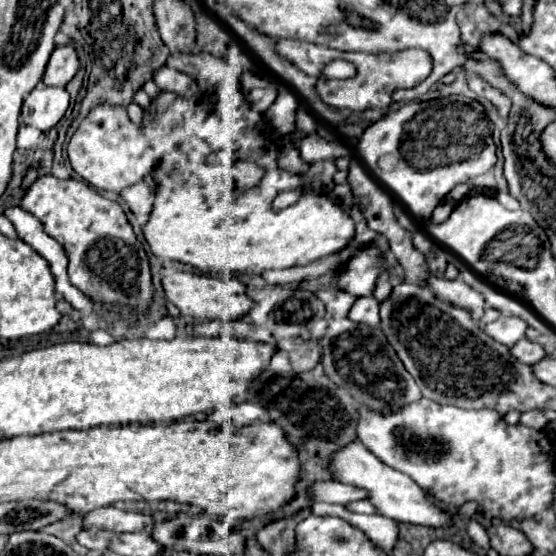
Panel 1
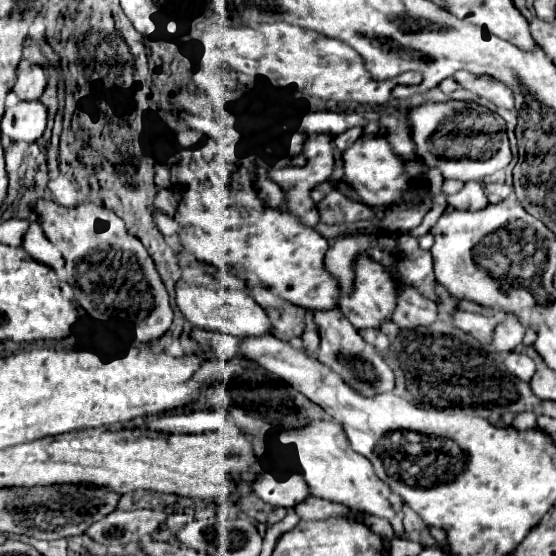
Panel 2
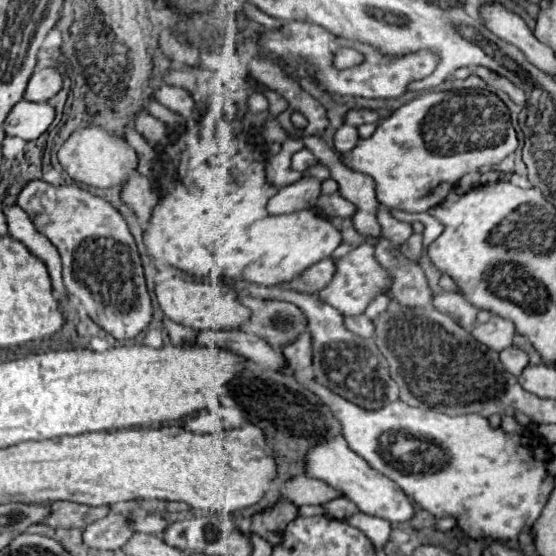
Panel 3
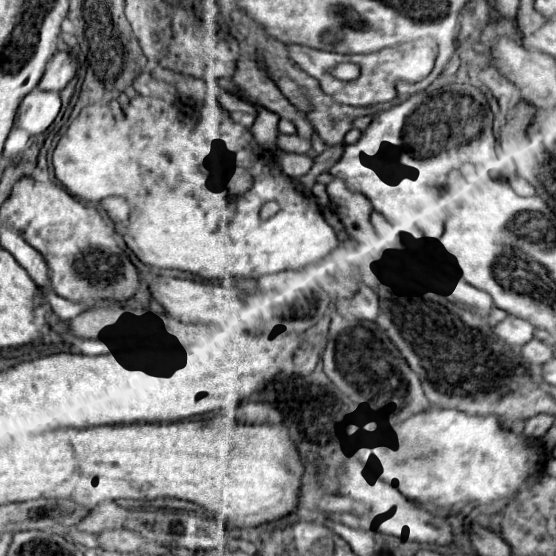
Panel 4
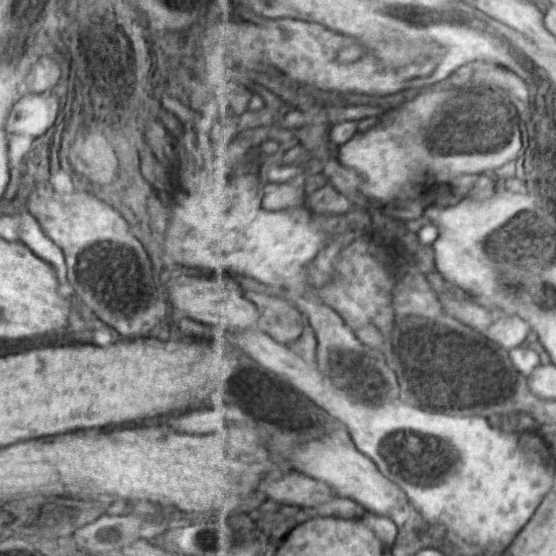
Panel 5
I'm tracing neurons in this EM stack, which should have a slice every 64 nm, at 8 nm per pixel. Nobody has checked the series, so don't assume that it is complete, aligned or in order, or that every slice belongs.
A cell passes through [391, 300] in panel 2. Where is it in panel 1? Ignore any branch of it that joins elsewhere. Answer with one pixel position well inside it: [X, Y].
[359, 277]

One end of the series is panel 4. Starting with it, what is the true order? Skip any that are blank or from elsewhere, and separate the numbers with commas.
4, 1, 3, 5, 2

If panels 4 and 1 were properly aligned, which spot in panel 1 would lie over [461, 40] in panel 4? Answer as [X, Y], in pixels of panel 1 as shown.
[459, 47]

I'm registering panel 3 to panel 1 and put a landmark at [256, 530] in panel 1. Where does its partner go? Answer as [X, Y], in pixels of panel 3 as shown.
[253, 530]

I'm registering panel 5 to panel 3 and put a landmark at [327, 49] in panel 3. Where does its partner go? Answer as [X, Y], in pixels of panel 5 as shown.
[328, 46]

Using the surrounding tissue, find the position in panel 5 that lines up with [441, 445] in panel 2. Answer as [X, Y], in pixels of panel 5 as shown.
[439, 446]

